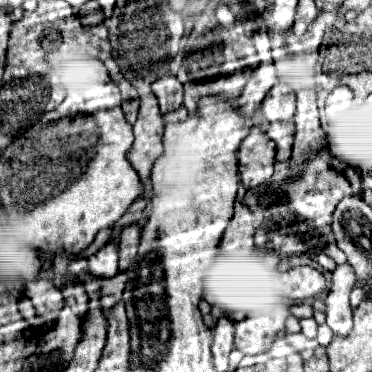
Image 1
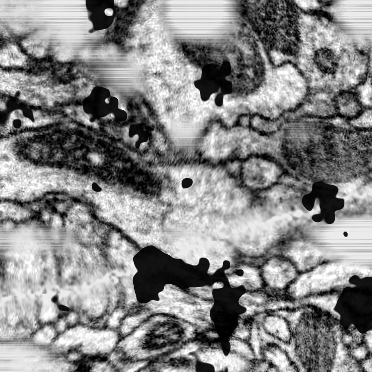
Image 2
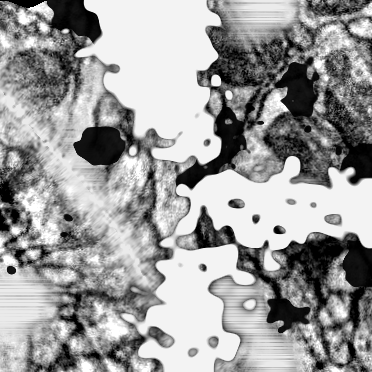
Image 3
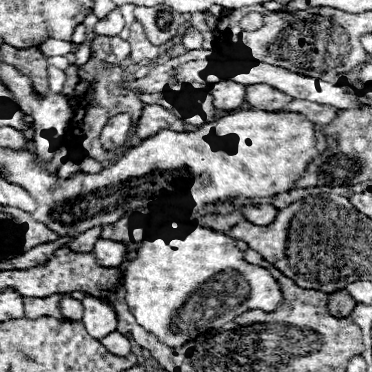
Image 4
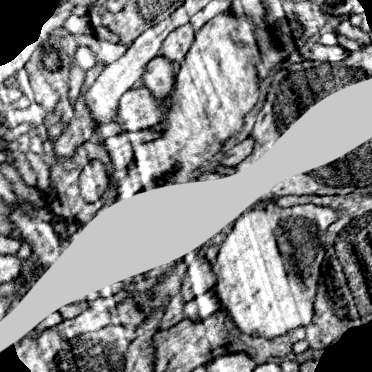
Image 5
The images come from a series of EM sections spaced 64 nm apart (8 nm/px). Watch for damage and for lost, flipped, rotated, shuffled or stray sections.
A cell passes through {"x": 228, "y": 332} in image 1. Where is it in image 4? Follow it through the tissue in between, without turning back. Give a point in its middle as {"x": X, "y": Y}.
{"x": 5, "y": 135}

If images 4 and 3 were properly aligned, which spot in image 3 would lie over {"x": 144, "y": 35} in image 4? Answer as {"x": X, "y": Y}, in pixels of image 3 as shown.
{"x": 22, "y": 234}

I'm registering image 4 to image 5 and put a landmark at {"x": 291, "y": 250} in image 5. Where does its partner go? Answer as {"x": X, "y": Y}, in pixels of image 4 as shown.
{"x": 212, "y": 292}

